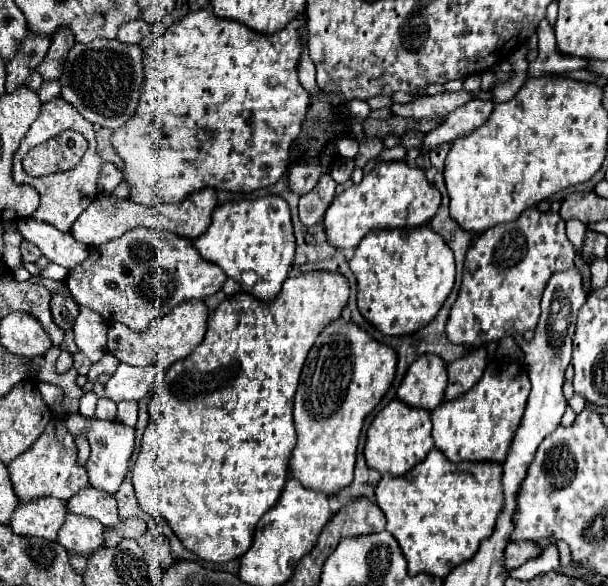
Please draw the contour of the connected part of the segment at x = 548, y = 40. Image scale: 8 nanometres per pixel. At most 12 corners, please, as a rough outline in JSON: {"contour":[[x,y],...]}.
{"contour":[[549,20],[537,28],[539,56],[529,76],[585,70],[589,60],[565,56],[557,48]]}

